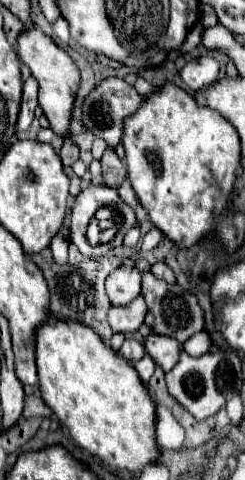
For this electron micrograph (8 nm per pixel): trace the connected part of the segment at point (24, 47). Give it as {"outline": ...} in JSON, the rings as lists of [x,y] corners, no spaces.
{"outline":[[[31,26],[25,32],[21,32],[21,38],[17,40],[17,54],[21,62],[29,66],[31,74],[39,82],[39,106],[43,108],[43,114],[47,116],[51,130],[63,138],[71,136],[71,112],[81,82],[77,64],[63,48],[59,48],[49,36],[45,36],[39,26]]]}

